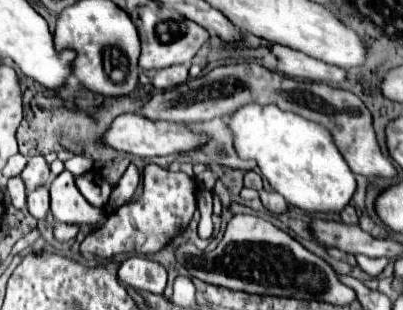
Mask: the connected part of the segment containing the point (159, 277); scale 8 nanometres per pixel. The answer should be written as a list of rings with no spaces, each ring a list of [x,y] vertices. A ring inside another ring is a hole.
[[[128,257],[118,267],[118,279],[128,287],[162,293],[166,287],[166,269],[150,259]]]

